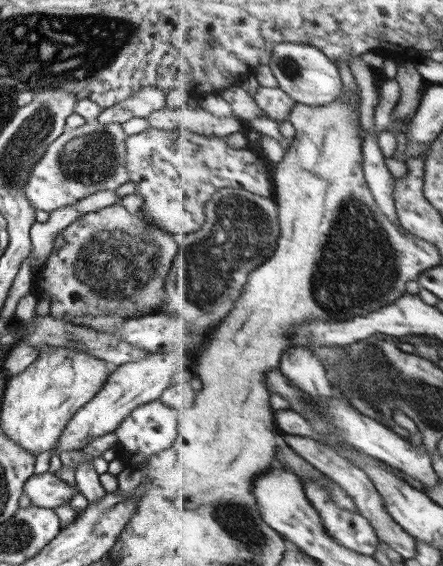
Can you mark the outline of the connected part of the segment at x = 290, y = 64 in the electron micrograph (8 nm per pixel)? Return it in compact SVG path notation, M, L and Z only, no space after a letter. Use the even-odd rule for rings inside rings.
M282 39L273 45L269 64L279 86L297 103L311 106L325 106L335 102L345 90L339 68L329 55L311 43L301 43L293 39Z

